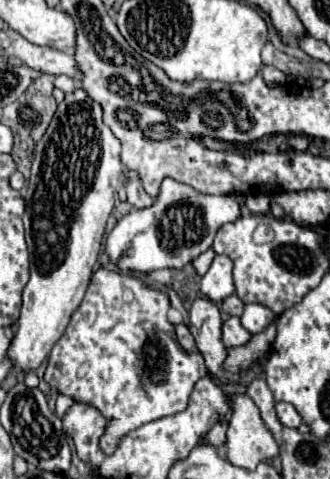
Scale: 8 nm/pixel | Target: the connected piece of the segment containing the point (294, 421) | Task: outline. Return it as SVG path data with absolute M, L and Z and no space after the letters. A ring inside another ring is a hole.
M276 402L276 416L278 416L278 420L284 424L284 426L288 426L288 428L298 428L300 424L302 424L302 420L300 420L300 414L292 408L292 404L288 404L288 402Z

